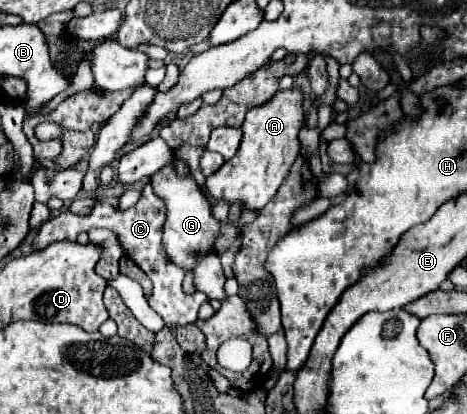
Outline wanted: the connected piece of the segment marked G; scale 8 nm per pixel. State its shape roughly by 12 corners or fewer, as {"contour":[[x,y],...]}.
{"contour":[[177,158],[151,176],[167,204],[163,248],[193,270],[215,248],[219,220]]}

